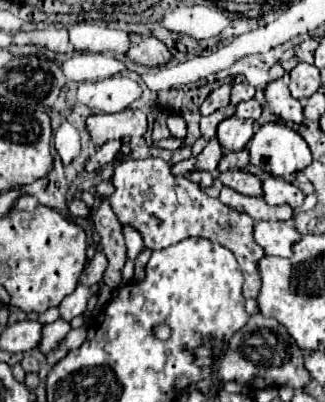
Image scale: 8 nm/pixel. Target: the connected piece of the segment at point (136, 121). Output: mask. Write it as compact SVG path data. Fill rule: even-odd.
M123 110L117 114L93 114L87 118L87 130L101 148L107 140L143 136L147 132L147 116L141 110Z

